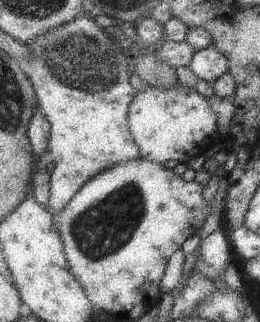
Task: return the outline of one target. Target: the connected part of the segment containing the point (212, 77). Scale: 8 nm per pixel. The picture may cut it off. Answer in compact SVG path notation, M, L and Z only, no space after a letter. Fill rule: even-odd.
M212 45L195 52L190 70L196 78L215 83L223 74L229 72L229 65L226 55Z

